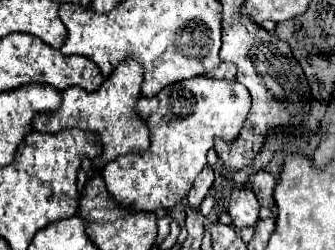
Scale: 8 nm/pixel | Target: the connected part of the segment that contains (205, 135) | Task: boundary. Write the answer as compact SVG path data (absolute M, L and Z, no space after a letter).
M196 76L190 80L170 84L152 98L140 98L134 112L138 114L140 120L146 122L150 130L150 148L140 154L120 156L114 162L106 164L106 168L102 170L102 178L106 182L110 198L118 206L126 210L134 208L138 212L158 212L158 210L168 210L176 206L182 198L188 196L188 190L192 188L196 176L206 166L206 152L214 146L214 138L220 136L232 142L240 134L242 122L246 120L248 110L250 110L250 94L240 82L212 80L204 76Z

